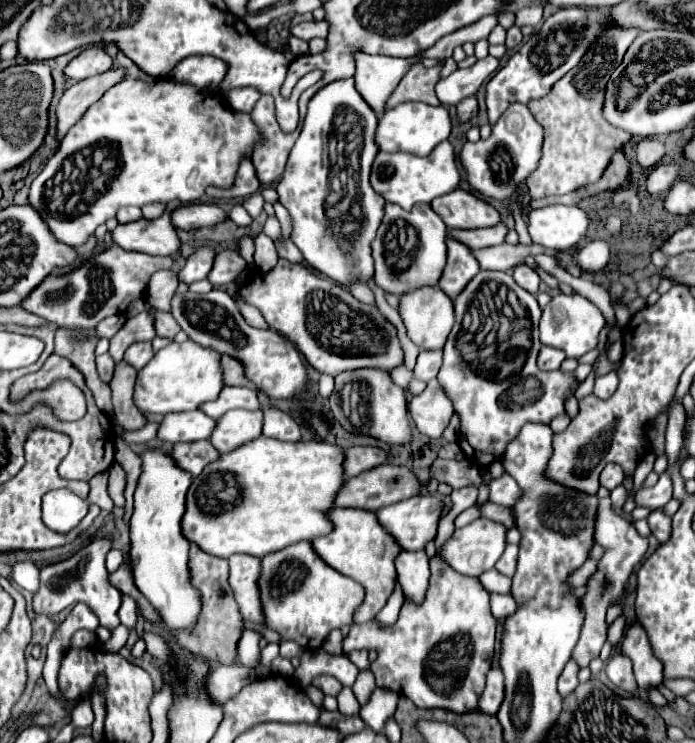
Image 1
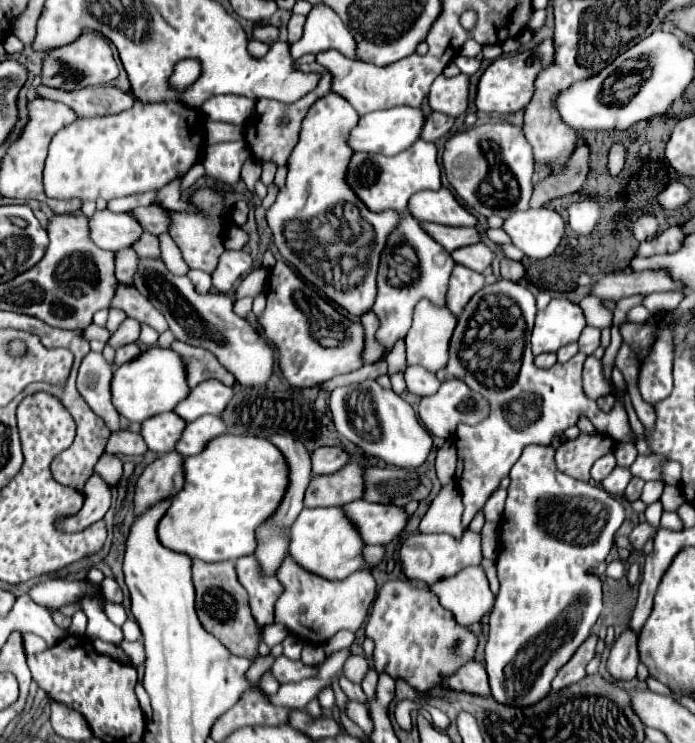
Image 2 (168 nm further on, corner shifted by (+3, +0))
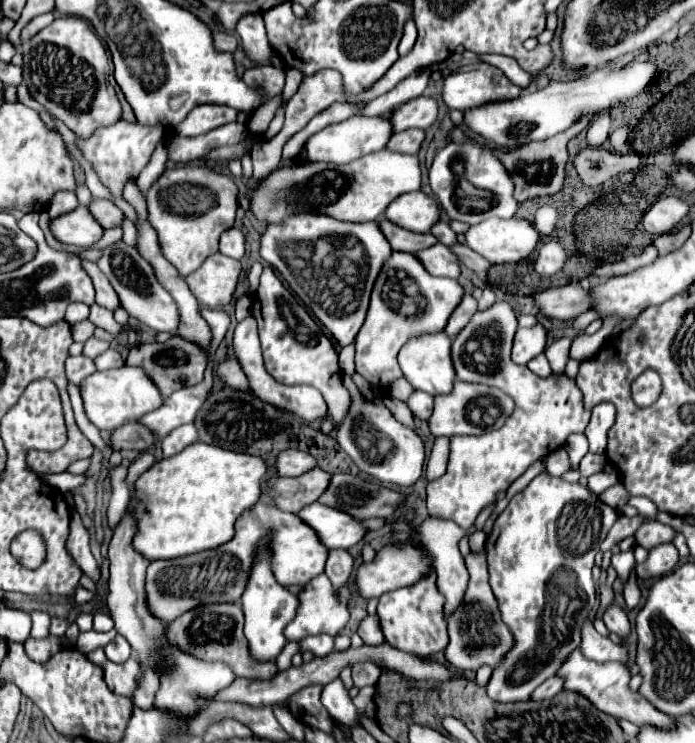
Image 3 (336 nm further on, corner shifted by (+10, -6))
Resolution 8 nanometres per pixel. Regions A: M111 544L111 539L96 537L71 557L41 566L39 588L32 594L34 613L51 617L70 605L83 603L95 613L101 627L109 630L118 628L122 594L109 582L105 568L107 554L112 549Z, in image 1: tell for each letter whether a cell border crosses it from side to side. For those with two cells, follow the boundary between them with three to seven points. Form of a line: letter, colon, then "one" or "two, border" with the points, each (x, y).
A: one

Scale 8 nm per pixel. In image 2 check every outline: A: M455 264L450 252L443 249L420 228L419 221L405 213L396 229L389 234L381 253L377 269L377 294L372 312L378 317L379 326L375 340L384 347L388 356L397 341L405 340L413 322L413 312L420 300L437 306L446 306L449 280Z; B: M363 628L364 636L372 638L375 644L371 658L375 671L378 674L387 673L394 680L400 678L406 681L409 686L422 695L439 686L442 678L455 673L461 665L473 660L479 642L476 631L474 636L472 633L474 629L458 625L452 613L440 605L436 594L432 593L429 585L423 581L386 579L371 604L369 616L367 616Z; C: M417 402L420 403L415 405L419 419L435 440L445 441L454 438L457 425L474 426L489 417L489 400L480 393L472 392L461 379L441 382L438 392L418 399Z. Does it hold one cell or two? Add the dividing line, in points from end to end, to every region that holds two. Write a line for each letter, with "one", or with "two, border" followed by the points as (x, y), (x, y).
A: one
B: one
C: one

